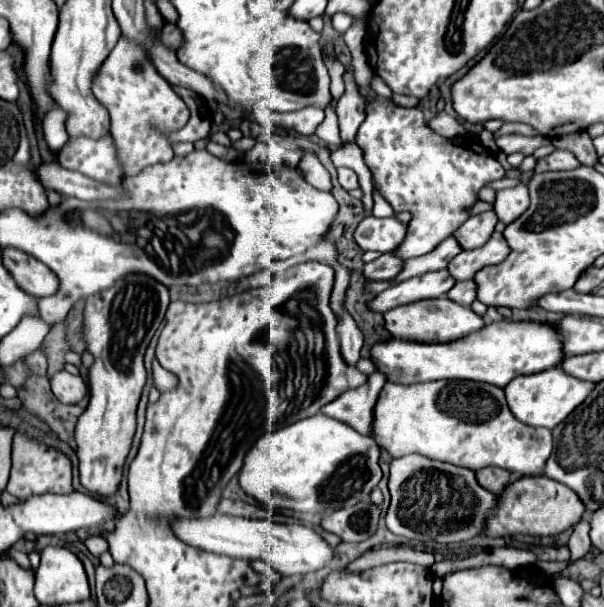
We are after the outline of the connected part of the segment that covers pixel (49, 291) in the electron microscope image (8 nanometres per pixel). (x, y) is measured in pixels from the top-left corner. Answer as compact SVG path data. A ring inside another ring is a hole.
M4 248L2 258L4 266L12 272L14 280L18 280L18 286L24 292L36 298L54 296L58 292L58 278L42 262L18 252L16 248Z

